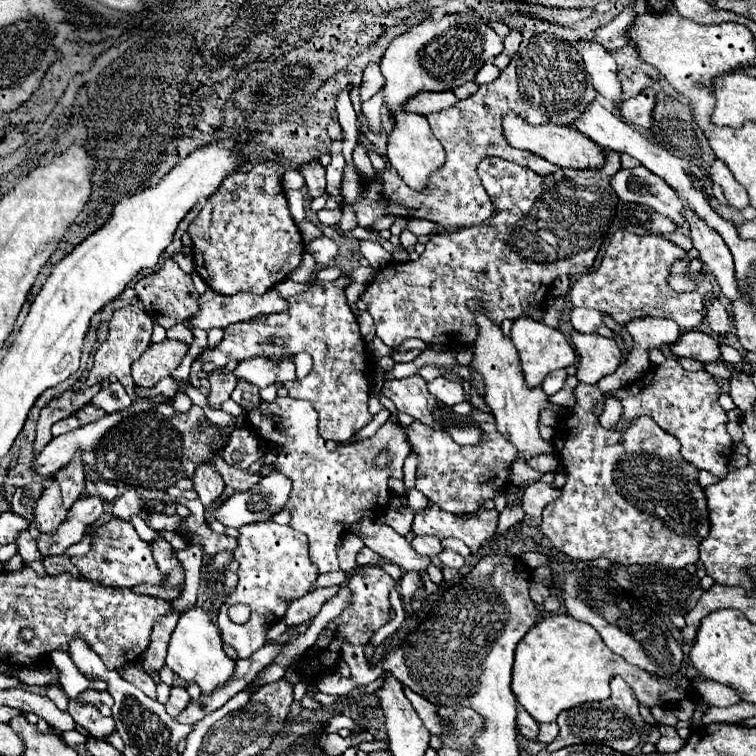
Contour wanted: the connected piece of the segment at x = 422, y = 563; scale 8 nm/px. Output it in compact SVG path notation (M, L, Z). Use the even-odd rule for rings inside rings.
M362 519L360 523L356 523L352 533L360 535L366 547L376 551L384 559L396 563L404 571L416 571L420 577L428 573L426 569L432 561L418 555L412 549L412 545L402 535L398 535L392 527L388 527L386 523L372 521L372 519Z

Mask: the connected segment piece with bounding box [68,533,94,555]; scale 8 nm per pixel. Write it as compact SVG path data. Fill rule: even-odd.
M86 533L86 537L78 545L68 547L68 551L72 551L72 555L86 555L92 547L92 537L94 537L94 533Z

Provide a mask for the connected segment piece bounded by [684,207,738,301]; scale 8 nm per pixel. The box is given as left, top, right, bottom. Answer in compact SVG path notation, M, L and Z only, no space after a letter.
M690 207L684 209L684 217L686 223L690 225L690 239L694 241L694 247L700 251L702 261L716 277L726 299L734 301L738 289L736 289L736 271L732 253L728 251L722 237L716 231L712 231L712 227L708 227L700 217L696 217Z

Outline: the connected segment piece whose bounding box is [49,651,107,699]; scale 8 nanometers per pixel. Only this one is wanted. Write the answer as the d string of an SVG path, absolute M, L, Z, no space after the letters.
M52 651L49 657L51 662L60 671L58 682L70 699L76 698L80 693L88 689L107 690L107 685L103 681L90 681L86 679L78 671L69 654L66 652Z

